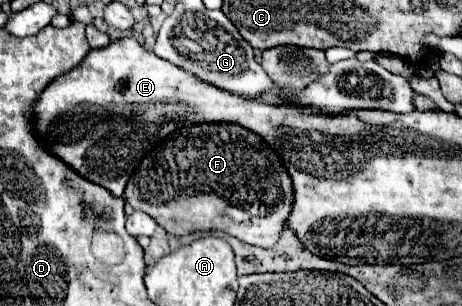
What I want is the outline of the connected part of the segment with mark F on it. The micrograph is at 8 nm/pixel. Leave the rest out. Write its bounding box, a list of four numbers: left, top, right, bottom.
[124,123,292,247]

